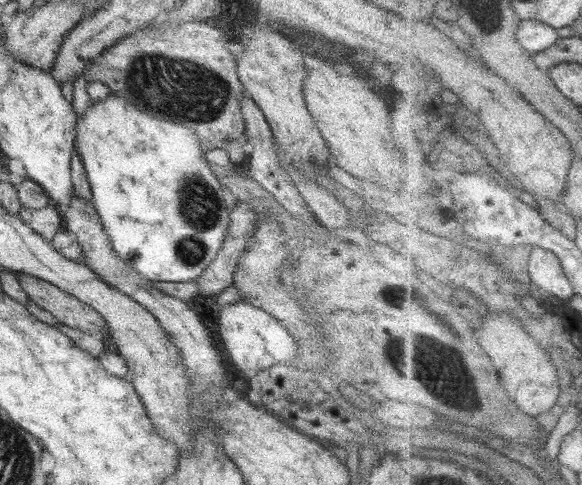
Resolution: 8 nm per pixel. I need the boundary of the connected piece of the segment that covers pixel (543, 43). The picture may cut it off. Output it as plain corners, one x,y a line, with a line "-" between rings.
523,19
518,35
528,51
535,54
551,49
560,40
556,27
538,19

